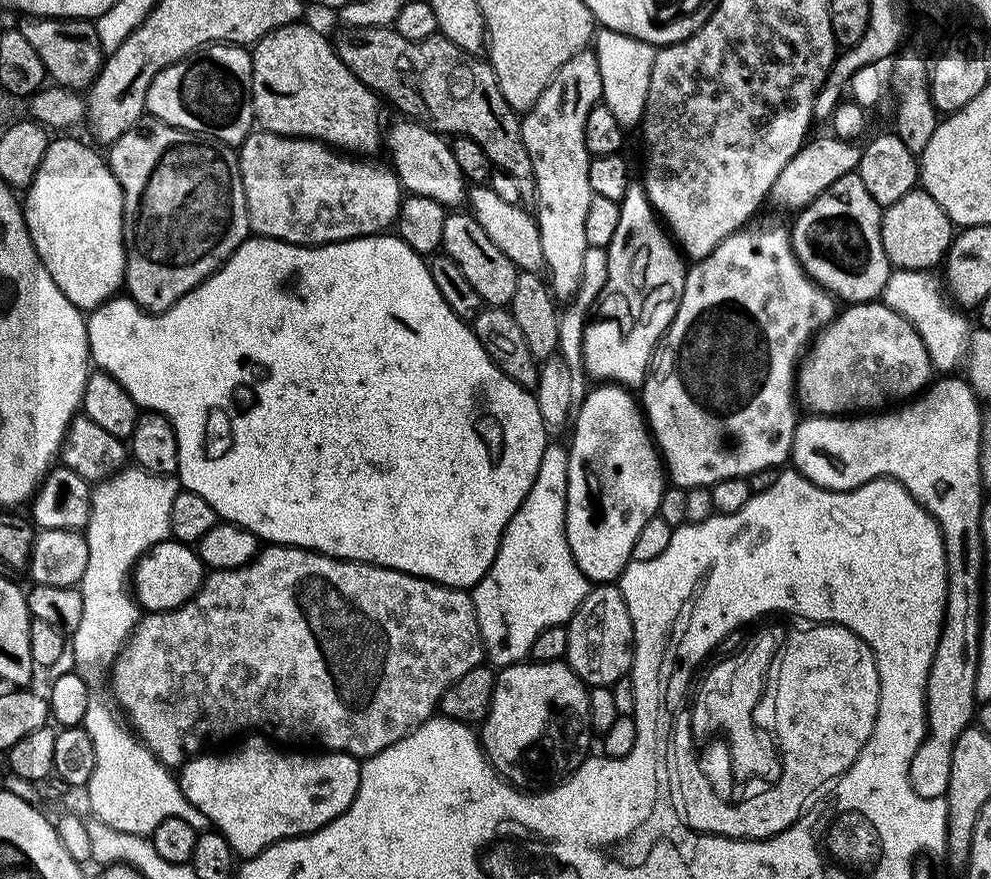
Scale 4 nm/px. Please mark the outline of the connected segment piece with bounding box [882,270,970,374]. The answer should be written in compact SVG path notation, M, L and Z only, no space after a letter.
M893 271L889 276L882 293L882 302L890 306L898 314L902 314L918 330L926 350L930 354L933 365L941 368L941 373L948 374L953 371L956 363L965 359L970 343L970 327L968 320L963 316L959 307L948 305L949 297L940 293L940 284L932 277L931 271L906 272Z

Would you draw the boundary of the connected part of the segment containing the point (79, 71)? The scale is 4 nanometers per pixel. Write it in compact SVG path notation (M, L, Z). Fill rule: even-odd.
M24 16L21 21L21 24L18 24L18 31L34 45L34 51L42 58L42 66L46 66L51 83L77 90L91 88L106 55L100 46L100 39L92 20L58 16Z

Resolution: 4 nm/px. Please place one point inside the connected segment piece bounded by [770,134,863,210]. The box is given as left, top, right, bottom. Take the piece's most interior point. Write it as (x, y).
(820, 163)

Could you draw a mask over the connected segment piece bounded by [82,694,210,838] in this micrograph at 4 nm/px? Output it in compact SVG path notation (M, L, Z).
M93 695L90 706L86 706L86 718L82 725L86 734L90 734L90 742L94 742L94 774L90 774L90 782L86 786L88 804L92 807L91 815L114 830L147 838L151 837L154 826L166 822L166 818L182 818L182 822L190 822L190 826L194 826L198 834L209 831L210 825L206 814L199 812L188 801L186 794L182 794L179 779L125 723L121 713L114 707L113 701L107 695L104 696Z

